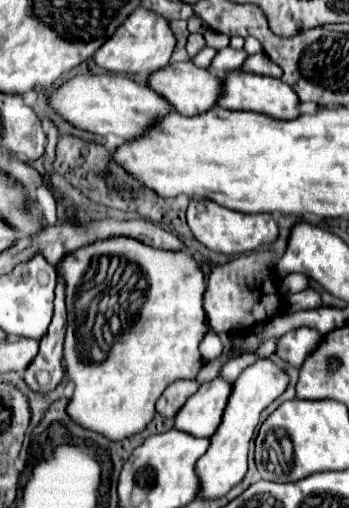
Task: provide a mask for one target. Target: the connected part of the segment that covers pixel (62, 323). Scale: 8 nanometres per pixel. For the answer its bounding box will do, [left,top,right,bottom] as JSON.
[24,278,66,392]

